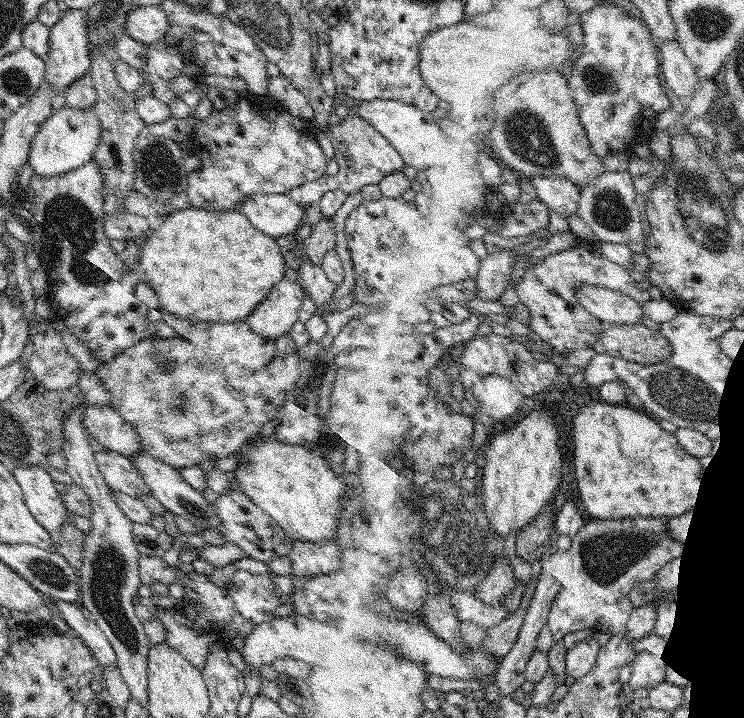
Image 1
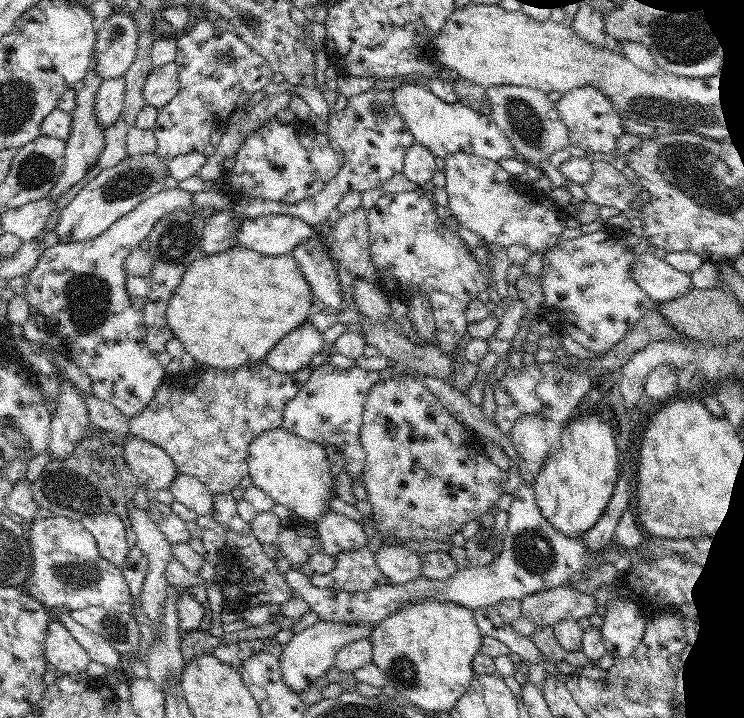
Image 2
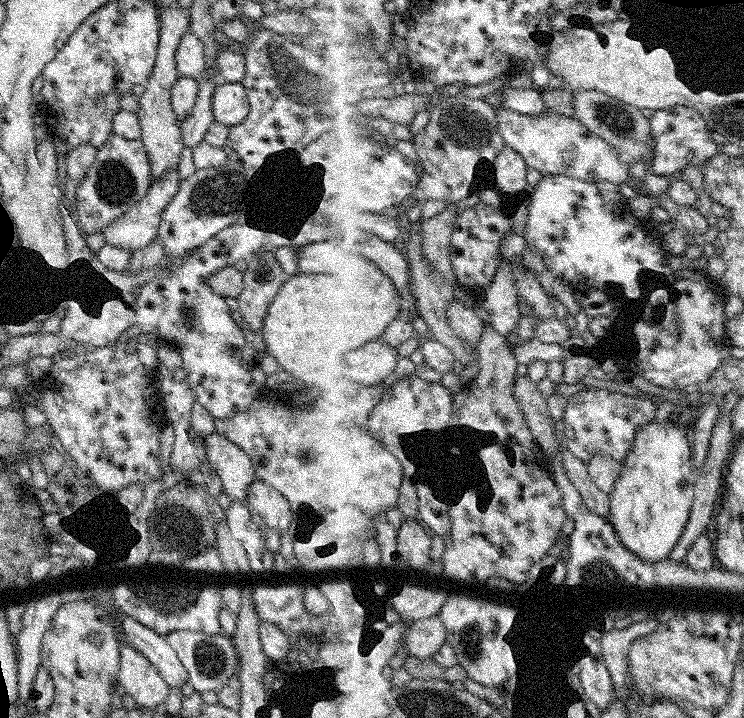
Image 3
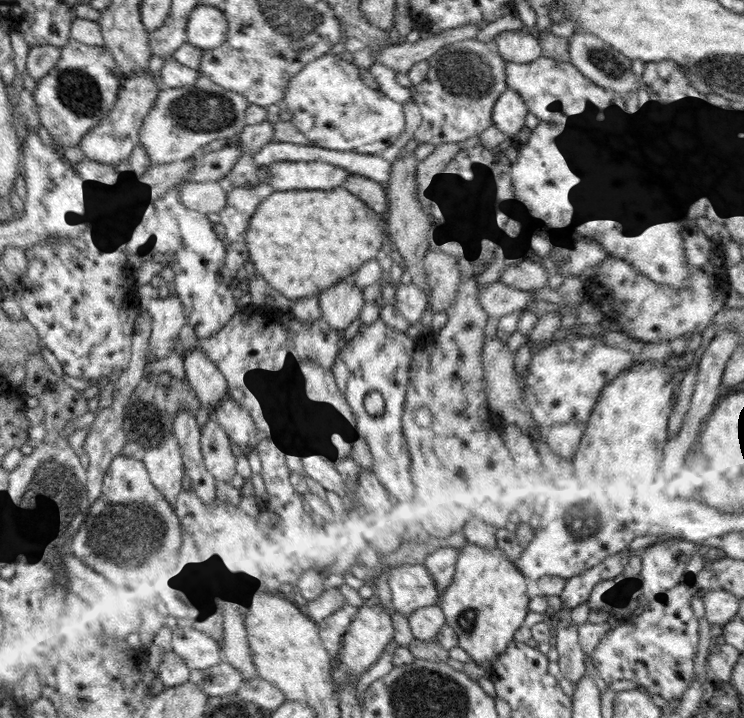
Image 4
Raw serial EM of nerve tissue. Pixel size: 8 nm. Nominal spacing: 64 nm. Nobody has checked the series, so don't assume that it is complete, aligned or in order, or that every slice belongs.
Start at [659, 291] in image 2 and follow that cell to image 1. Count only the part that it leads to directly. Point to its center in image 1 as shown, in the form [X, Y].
[614, 308]

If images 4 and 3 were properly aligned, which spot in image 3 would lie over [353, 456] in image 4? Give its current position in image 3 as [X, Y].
[394, 499]

